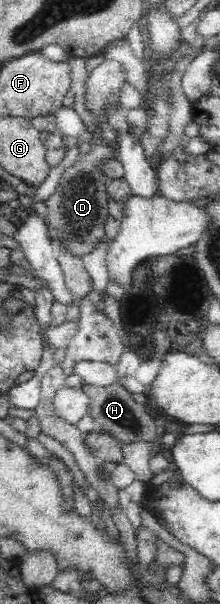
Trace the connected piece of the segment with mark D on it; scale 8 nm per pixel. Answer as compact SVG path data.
M83 135L85 149L77 162L66 168L60 178L56 191L47 199L46 215L47 230L53 244L74 255L88 255L94 249L94 243L105 237L104 223L108 212L108 179L100 170L100 163L112 156L110 148L104 144L89 143L89 137Z

